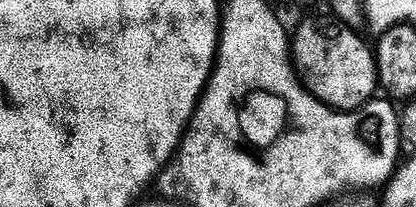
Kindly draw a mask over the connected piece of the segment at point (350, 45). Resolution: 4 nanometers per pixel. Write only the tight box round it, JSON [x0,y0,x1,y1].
[289,18,379,112]

